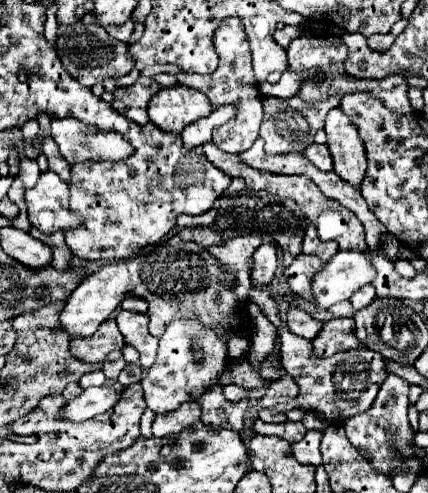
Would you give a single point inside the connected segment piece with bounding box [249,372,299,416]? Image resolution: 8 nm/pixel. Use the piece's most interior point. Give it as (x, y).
(283, 390)

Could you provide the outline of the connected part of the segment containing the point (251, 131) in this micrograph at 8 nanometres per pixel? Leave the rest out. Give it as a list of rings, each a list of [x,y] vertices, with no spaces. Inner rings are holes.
[[[225,20],[217,32],[215,32],[215,48],[219,54],[219,66],[217,70],[209,75],[201,74],[178,74],[177,80],[179,84],[202,91],[209,102],[213,104],[213,108],[221,106],[221,104],[231,104],[235,102],[239,106],[239,112],[233,120],[229,120],[225,126],[221,126],[219,130],[213,132],[213,142],[225,150],[225,152],[243,152],[247,148],[251,148],[251,144],[255,142],[257,134],[259,134],[259,126],[263,120],[263,108],[261,108],[261,96],[259,96],[259,86],[253,78],[253,68],[251,68],[251,56],[249,56],[249,42],[245,40],[245,32],[241,28],[241,20]]]

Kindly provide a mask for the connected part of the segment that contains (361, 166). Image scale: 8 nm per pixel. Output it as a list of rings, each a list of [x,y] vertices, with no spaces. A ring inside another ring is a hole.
[[[334,108],[327,114],[325,132],[335,174],[349,184],[361,184],[367,160],[357,128],[340,108]]]

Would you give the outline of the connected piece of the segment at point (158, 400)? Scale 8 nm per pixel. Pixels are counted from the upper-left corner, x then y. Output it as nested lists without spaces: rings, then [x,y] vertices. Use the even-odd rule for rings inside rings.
[[[191,318],[173,320],[159,338],[159,350],[157,350],[155,364],[141,378],[147,406],[155,414],[165,414],[165,412],[179,408],[179,404],[183,402],[197,400],[203,392],[219,384],[219,376],[225,370],[227,360],[229,360],[227,346],[217,336],[217,332],[213,332],[213,328],[201,324],[199,320],[191,320]],[[195,344],[199,344],[201,348],[201,354],[203,354],[201,362],[195,362],[195,350],[193,350]]]

